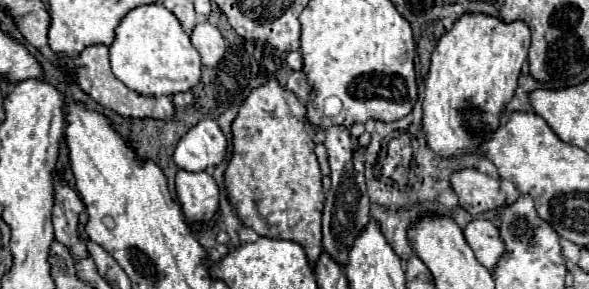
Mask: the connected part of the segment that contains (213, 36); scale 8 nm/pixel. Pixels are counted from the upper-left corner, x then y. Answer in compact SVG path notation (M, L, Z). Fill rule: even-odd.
M200 21L192 33L192 45L196 47L196 51L202 57L202 65L204 67L214 67L220 63L220 59L226 53L226 43L224 37L220 35L218 27L208 23L208 21Z

